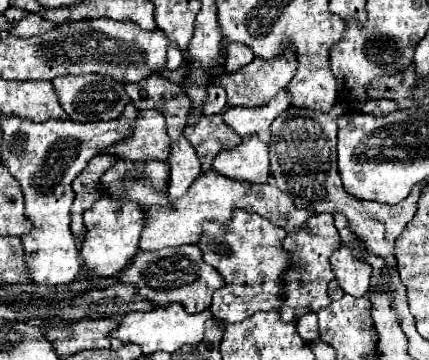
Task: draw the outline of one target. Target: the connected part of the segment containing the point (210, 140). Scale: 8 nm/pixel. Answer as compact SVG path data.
M221 114L204 115L198 123L186 127L183 134L200 157L202 173L212 169L216 155L220 155L222 151L234 151L242 143L242 137L224 123Z

